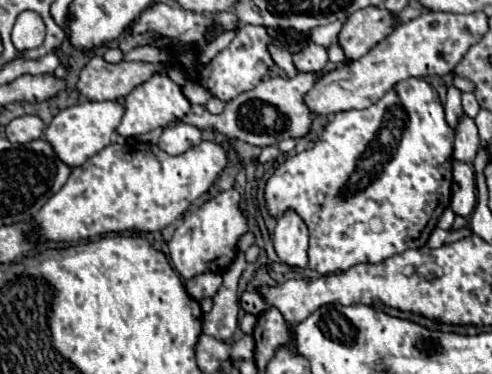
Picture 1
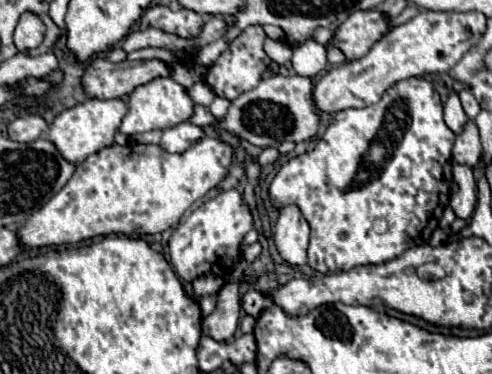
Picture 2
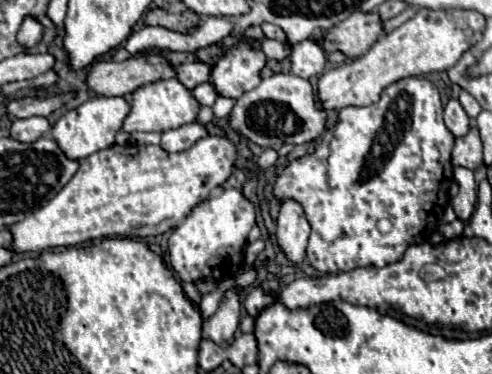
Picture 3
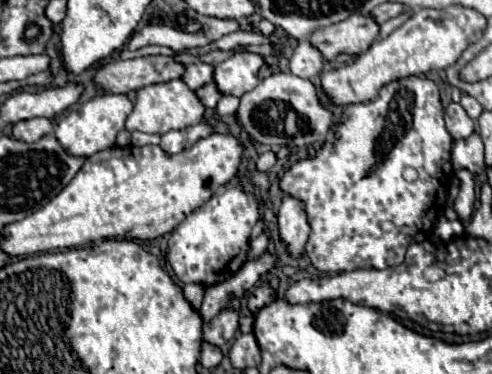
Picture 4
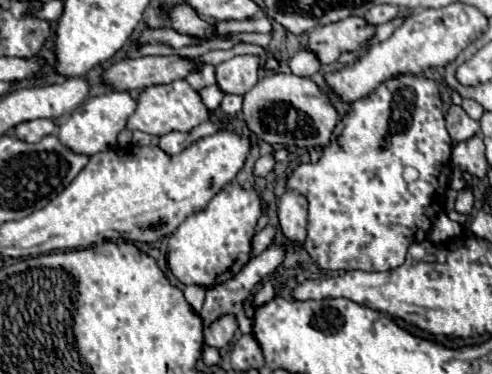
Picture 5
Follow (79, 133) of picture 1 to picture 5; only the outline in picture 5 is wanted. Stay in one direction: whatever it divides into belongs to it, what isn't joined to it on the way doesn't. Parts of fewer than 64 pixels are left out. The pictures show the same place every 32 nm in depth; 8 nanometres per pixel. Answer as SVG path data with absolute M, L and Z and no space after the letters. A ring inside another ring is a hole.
M108 92L96 98L90 98L82 104L82 108L74 110L68 118L64 118L58 126L58 138L66 148L72 148L76 154L92 156L96 152L108 150L116 146L116 136L126 128L126 120L136 110L136 102L128 92Z

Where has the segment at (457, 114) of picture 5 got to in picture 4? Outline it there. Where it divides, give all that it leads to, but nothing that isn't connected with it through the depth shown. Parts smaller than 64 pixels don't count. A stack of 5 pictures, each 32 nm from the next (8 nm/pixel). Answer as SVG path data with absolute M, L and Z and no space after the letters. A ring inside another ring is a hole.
M450 102L444 114L446 120L446 130L452 134L454 140L468 138L476 130L476 122L464 112L464 108L456 102Z

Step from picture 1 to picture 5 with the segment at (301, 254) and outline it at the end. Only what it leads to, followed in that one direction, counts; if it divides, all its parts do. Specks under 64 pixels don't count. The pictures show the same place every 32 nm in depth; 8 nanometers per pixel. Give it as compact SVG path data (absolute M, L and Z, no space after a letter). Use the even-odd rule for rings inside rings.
M286 192L278 206L280 230L294 248L302 248L302 244L306 240L306 224L308 224L306 206L308 206L306 198L300 194L294 194L294 192Z

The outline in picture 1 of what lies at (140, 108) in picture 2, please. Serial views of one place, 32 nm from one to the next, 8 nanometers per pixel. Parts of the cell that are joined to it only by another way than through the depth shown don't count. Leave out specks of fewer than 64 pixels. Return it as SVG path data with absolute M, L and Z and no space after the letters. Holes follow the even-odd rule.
M152 76L150 80L146 80L144 84L138 84L126 98L124 98L124 116L122 122L118 124L116 132L124 138L134 138L134 136L142 136L154 128L162 128L168 122L182 118L184 114L188 114L190 110L190 102L186 100L186 96L180 92L180 86L176 86L168 76Z

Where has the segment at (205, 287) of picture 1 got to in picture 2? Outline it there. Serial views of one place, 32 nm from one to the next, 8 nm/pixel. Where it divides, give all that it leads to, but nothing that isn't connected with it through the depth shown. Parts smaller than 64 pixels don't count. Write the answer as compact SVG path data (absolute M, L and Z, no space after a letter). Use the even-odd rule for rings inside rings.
M212 274L210 276L198 276L196 280L190 282L190 286L192 286L194 296L202 298L202 296L210 296L210 294L218 292L218 288L222 286L222 278L212 276Z

